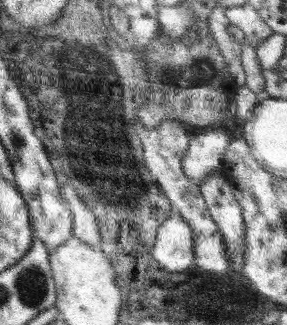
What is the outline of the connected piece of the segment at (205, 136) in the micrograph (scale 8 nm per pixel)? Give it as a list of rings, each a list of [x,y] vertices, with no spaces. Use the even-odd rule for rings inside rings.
[[[223,126],[192,132],[186,155],[182,157],[184,173],[198,187],[203,179],[221,167],[230,138]]]

